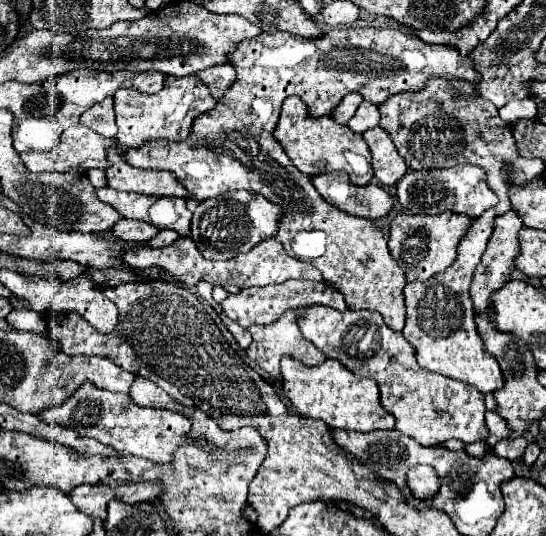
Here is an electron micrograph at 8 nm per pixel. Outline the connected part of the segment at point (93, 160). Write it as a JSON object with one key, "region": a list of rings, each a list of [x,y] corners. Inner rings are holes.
{"region":[[[74,125],[70,129],[66,129],[58,141],[58,145],[52,151],[40,153],[40,151],[30,151],[30,153],[20,153],[22,163],[34,171],[34,173],[42,173],[42,171],[62,171],[62,173],[86,173],[88,169],[108,169],[108,159],[106,159],[106,149],[114,147],[116,141],[112,137],[102,137],[96,131],[92,131],[90,127],[84,125]]]}

